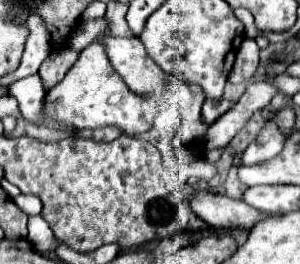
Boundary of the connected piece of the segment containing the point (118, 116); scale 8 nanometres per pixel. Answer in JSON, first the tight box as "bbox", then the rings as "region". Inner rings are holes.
{"bbox":[42,38,156,136],"region":[[[102,38],[94,40],[86,50],[80,52],[76,64],[68,70],[64,80],[50,88],[42,102],[44,116],[72,128],[72,130],[94,130],[102,126],[120,126],[124,134],[136,136],[148,132],[156,116],[156,98],[134,94],[122,80],[120,74],[110,68]]]}

